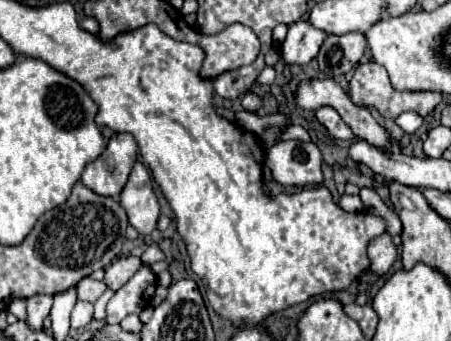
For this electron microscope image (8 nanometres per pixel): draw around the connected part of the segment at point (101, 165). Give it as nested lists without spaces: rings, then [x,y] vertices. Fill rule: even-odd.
[[[114,133],[104,153],[86,165],[80,181],[102,197],[118,197],[138,159],[138,145],[128,133]]]

